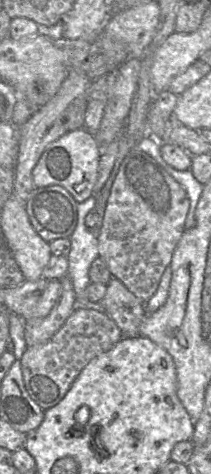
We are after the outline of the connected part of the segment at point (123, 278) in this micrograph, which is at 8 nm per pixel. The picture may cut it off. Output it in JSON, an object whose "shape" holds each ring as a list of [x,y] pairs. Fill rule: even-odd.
{"shape":[[[132,148],[127,153],[109,193],[98,234],[98,251],[113,278],[120,280],[142,303],[154,295],[164,271],[171,263],[174,250],[185,231],[189,207],[185,189],[155,159],[138,148]]]}

